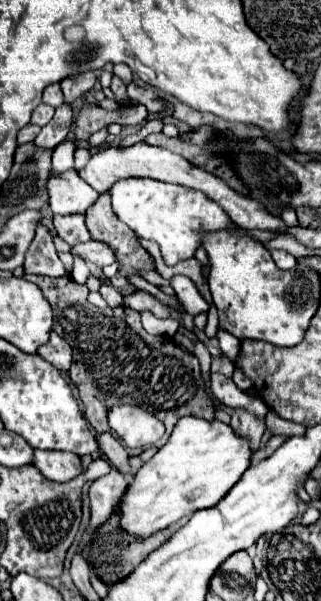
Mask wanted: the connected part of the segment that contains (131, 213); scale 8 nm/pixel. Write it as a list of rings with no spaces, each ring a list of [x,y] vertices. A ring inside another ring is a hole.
[[[128,177],[116,181],[108,193],[114,215],[126,223],[140,239],[158,243],[166,265],[176,265],[194,255],[194,251],[200,247],[198,231],[216,231],[232,225],[230,217],[220,209],[220,205],[210,201],[204,193],[192,191],[188,187],[162,183],[156,179]]]

